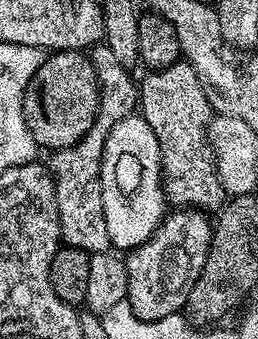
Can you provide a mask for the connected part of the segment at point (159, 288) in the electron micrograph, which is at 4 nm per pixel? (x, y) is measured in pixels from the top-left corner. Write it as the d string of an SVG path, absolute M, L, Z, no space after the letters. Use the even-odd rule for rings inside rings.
M172 209L146 242L127 252L124 259L128 274L126 301L139 319L158 321L187 308L190 289L194 289L194 281L198 281L202 265L206 265L213 226L213 220L199 209Z

